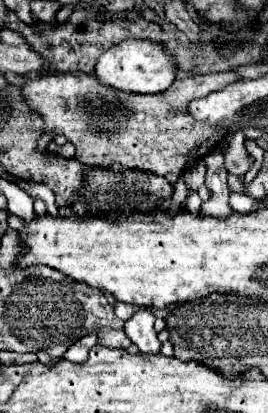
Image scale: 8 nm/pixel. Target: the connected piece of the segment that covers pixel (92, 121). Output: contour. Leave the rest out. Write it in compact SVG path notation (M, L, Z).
M78 71L78 73L60 73L60 75L58 75L58 73L54 73L54 75L52 75L52 73L46 73L46 75L28 75L28 77L24 77L24 83L20 85L20 91L22 91L22 97L24 97L24 101L28 103L28 107L30 107L36 115L40 115L40 117L44 119L44 133L64 135L70 143L74 143L74 145L76 145L76 157L80 157L80 163L84 163L84 165L88 165L88 167L116 167L116 169L118 169L118 167L132 167L132 169L146 169L146 171L152 171L152 173L156 173L156 175L166 177L170 183L176 183L178 177L186 171L188 161L192 159L192 163L194 163L194 161L198 159L202 147L204 147L204 153L206 153L206 149L212 151L212 149L220 143L220 133L218 133L216 129L204 127L204 123L196 123L196 121L188 115L188 103L190 103L192 99L204 97L204 95L208 95L208 93L212 93L212 91L220 91L220 89L224 89L226 85L234 83L236 79L240 79L240 75L234 73L234 71L208 73L208 75L192 75L192 77L186 77L186 79L176 79L176 81L172 83L172 87L168 87L168 91L162 91L162 93L156 93L156 95L132 95L132 93L126 93L126 91L116 91L114 87L104 87L104 83L100 83L100 81L96 79L96 75Z

